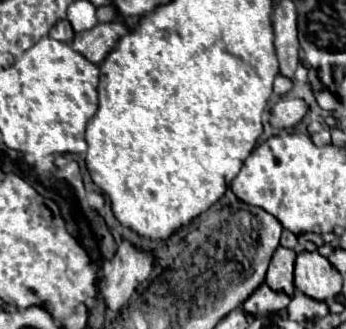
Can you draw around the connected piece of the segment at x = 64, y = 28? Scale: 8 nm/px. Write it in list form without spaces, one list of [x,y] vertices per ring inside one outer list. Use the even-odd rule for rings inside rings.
[[[61,20],[61,22],[57,22],[57,24],[51,28],[49,36],[51,36],[53,40],[59,40],[59,42],[71,42],[71,40],[73,40],[73,28],[71,28],[71,24],[69,24],[67,20]]]

